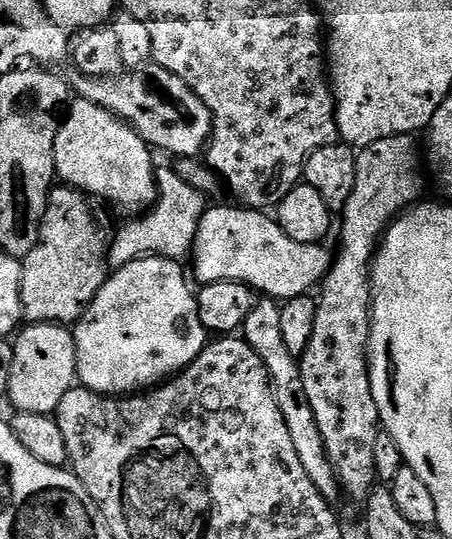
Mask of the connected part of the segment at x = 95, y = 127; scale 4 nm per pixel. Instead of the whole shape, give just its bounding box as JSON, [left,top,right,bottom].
[55,98,157,209]

